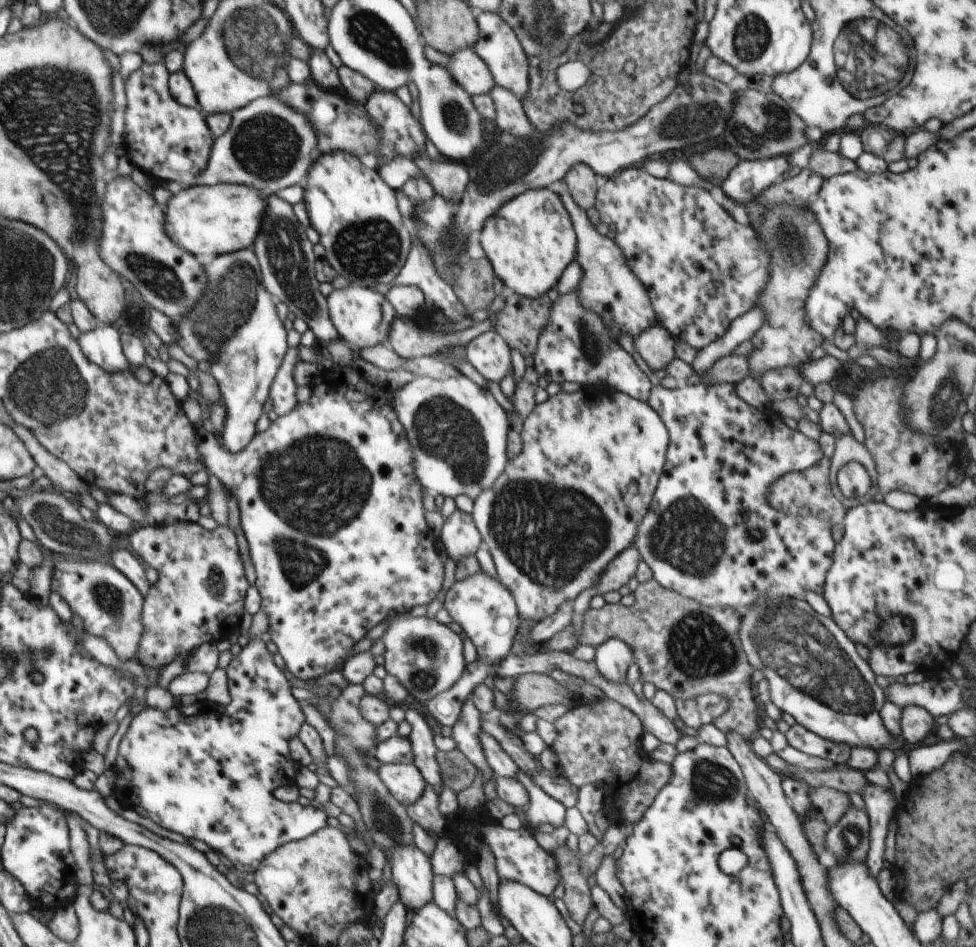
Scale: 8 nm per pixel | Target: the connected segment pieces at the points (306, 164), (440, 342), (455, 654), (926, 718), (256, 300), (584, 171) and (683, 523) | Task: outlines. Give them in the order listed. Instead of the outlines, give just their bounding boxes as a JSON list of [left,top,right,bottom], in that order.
[[196,95,320,195],[388,316,494,360],[380,613,467,704],[901,706,936,744],[176,249,289,453],[564,163,598,211],[634,383,835,609]]

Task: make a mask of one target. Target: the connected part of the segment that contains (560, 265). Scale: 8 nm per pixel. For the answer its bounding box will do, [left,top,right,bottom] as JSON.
[480,187,577,299]

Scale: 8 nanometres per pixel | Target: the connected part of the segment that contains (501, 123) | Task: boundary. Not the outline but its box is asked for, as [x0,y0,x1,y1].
[489,84,536,137]

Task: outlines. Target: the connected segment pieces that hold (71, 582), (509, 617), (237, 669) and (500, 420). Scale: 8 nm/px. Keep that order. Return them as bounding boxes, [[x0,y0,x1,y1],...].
[[51,557,145,662],[443,572,522,667],[113,637,328,875],[392,375,512,501]]

